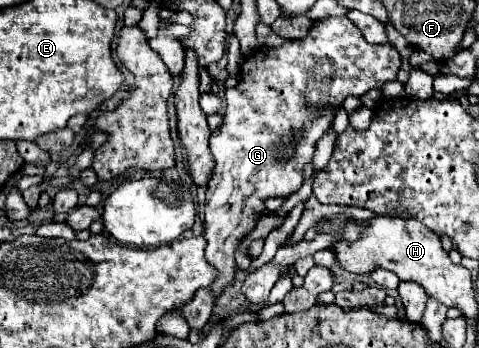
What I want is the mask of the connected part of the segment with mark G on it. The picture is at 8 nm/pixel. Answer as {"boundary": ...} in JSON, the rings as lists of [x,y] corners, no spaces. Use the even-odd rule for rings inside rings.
{"boundary":[[[330,17],[330,19],[314,21],[312,27],[310,27],[310,31],[308,31],[308,35],[302,37],[300,41],[286,41],[286,43],[282,43],[280,47],[272,47],[272,49],[270,49],[270,47],[260,47],[256,53],[252,53],[252,55],[248,55],[248,57],[244,59],[242,69],[240,69],[240,73],[242,73],[240,85],[234,87],[234,89],[230,89],[230,91],[226,91],[224,123],[222,123],[222,127],[210,137],[210,151],[212,151],[212,155],[214,155],[216,167],[214,167],[214,171],[212,171],[212,177],[210,177],[210,181],[208,181],[208,189],[206,189],[204,237],[206,237],[206,241],[208,241],[208,245],[206,245],[206,259],[208,259],[210,265],[214,265],[214,267],[218,269],[220,275],[216,277],[216,281],[214,281],[210,287],[200,289],[200,291],[196,293],[196,297],[194,297],[190,303],[186,303],[186,305],[180,307],[180,311],[184,313],[184,317],[186,317],[186,321],[188,321],[188,325],[190,325],[192,329],[198,329],[198,331],[200,331],[200,329],[208,323],[208,319],[210,319],[210,315],[212,315],[212,307],[214,307],[216,297],[234,281],[234,273],[236,273],[236,271],[234,271],[234,267],[236,267],[236,263],[234,263],[234,253],[236,253],[238,243],[242,241],[242,237],[244,237],[246,233],[250,233],[252,227],[256,225],[258,213],[264,211],[264,199],[268,199],[268,197],[282,197],[282,199],[286,199],[288,195],[292,195],[294,191],[300,189],[300,185],[302,185],[302,181],[304,181],[304,163],[308,163],[308,161],[312,159],[316,141],[322,137],[322,133],[326,131],[326,127],[332,123],[334,113],[336,113],[336,109],[342,105],[342,101],[344,101],[348,95],[360,97],[360,95],[364,95],[364,93],[370,91],[370,89],[382,89],[382,85],[384,85],[386,81],[396,79],[396,73],[398,73],[398,69],[400,69],[400,61],[402,61],[402,59],[400,59],[398,51],[394,49],[394,45],[372,45],[372,43],[368,43],[368,41],[362,37],[362,33],[358,33],[358,29],[354,27],[354,23],[352,23],[350,19],[340,19],[340,17]]]}

